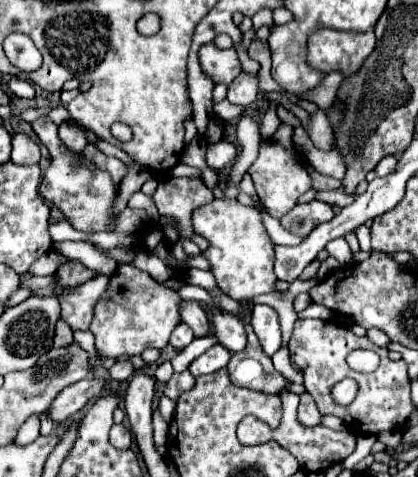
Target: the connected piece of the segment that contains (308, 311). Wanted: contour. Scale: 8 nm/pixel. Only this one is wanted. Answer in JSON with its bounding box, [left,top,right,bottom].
[298,302,331,320]

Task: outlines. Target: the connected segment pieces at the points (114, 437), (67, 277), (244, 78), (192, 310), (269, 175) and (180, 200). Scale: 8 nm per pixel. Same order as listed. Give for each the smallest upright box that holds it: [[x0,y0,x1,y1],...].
[[109,424,131,448],[57,260,95,286],[227,72,259,106],[179,300,209,338],[249,140,313,218],[153,178,213,250]]

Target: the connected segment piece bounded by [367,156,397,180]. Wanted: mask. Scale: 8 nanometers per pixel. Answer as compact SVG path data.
M385 156L385 158L377 164L377 168L375 168L373 172L369 172L369 178L367 178L367 180L373 180L373 178L377 178L377 176L387 176L387 174L393 172L395 166L397 166L397 158L395 158L395 156Z

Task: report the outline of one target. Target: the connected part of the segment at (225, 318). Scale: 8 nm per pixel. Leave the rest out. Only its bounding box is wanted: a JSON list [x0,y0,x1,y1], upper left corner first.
[213,312,247,352]

